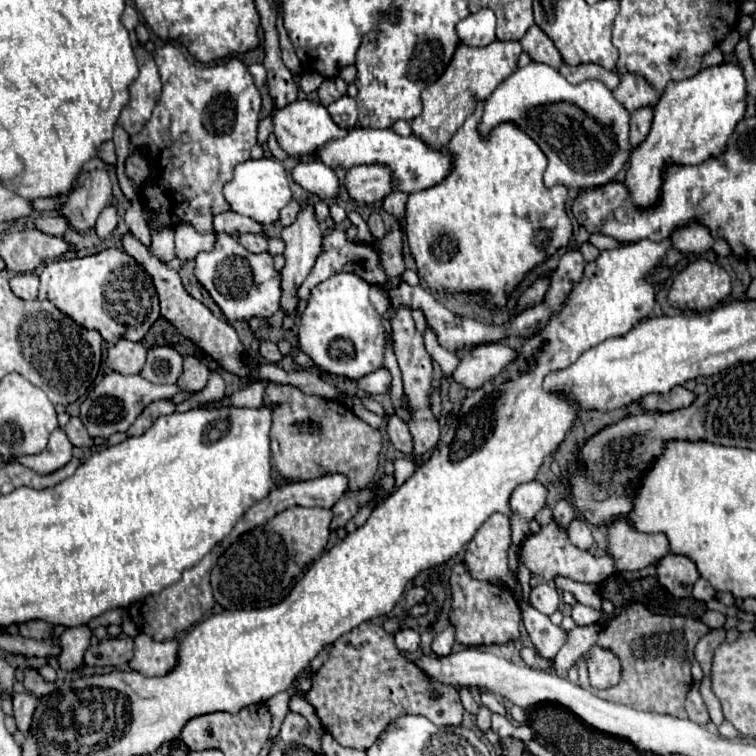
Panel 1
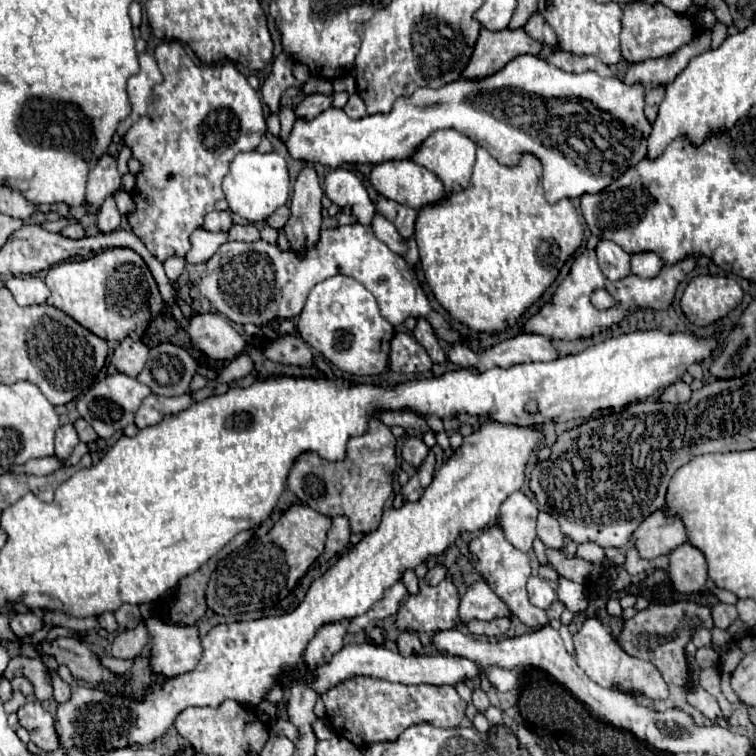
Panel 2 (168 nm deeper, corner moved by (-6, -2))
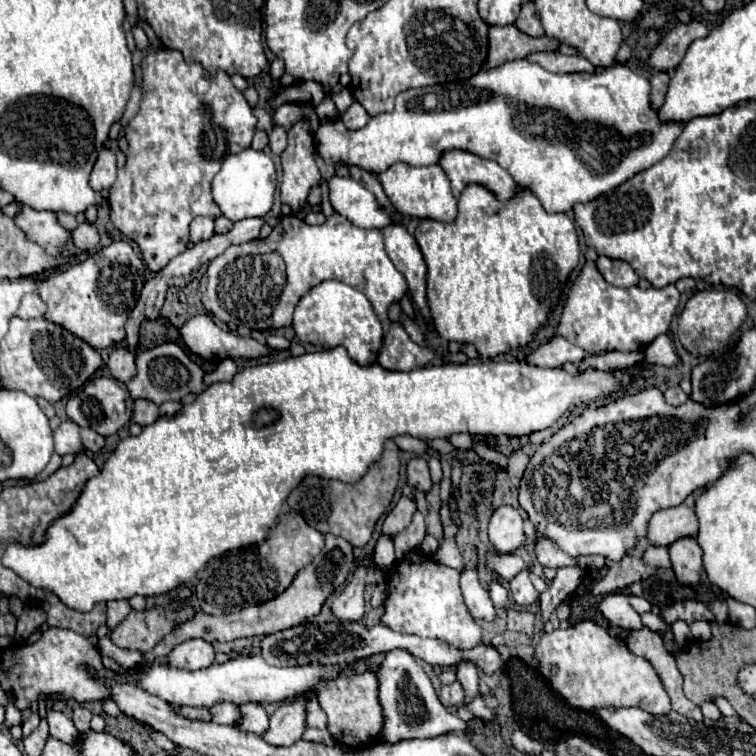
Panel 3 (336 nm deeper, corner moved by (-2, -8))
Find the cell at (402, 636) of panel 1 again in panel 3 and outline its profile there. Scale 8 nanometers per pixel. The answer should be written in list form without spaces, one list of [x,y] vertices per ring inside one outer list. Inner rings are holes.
[[[401,648],[389,650],[379,666],[377,678],[379,678],[379,700],[385,714],[385,726],[383,726],[385,742],[393,744],[405,738],[433,738],[447,732],[467,730],[467,722],[463,722],[457,714],[449,712],[439,702],[431,680],[407,650]]]

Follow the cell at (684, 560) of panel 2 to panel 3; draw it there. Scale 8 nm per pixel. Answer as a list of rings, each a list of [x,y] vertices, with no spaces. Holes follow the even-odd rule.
[[[681,538],[669,546],[673,572],[679,584],[699,584],[701,578],[701,548],[695,538]]]

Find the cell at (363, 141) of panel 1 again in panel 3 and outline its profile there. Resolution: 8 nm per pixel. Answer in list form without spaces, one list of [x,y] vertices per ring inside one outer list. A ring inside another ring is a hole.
[[[463,150],[443,152],[437,164],[447,174],[455,198],[459,198],[461,190],[467,184],[483,184],[485,188],[495,192],[499,200],[511,198],[519,188],[515,180],[509,176],[509,172],[503,170],[497,162],[479,158],[471,152],[463,152]]]

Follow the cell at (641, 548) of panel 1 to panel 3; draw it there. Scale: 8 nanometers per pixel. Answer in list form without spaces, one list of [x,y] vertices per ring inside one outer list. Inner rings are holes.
[[[691,494],[679,506],[663,508],[653,514],[647,526],[647,540],[651,546],[671,546],[683,536],[697,534],[697,518],[693,514],[693,500],[697,494]]]

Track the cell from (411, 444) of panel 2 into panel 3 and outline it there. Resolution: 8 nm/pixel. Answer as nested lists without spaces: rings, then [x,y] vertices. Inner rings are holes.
[[[417,456],[417,458],[411,458],[407,462],[407,482],[409,486],[421,490],[421,492],[427,492],[431,488],[431,478],[429,478],[429,466],[427,466],[427,460]]]

